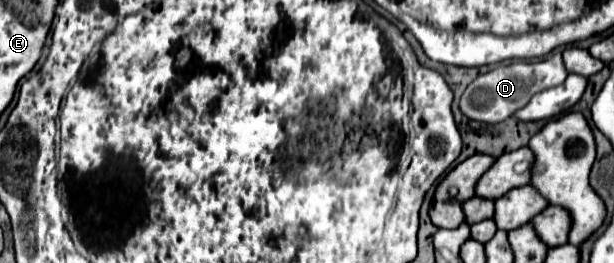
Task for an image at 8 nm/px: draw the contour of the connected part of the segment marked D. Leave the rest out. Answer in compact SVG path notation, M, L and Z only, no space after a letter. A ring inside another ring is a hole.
M553 53L549 55L545 61L533 61L533 63L527 63L527 61L519 61L519 63L511 63L511 65L499 65L483 75L479 75L467 89L465 93L461 95L461 101L459 101L459 107L463 111L465 117L473 119L473 121L481 121L481 123L501 123L505 121L507 117L513 115L515 109L519 107L525 107L531 99L531 95L543 91L543 89L549 89L549 87L555 87L559 83L563 83L563 79L567 77L567 69L563 67L563 61L561 61L561 53ZM483 89L485 91L485 105L481 107L475 107L471 97L475 91Z

